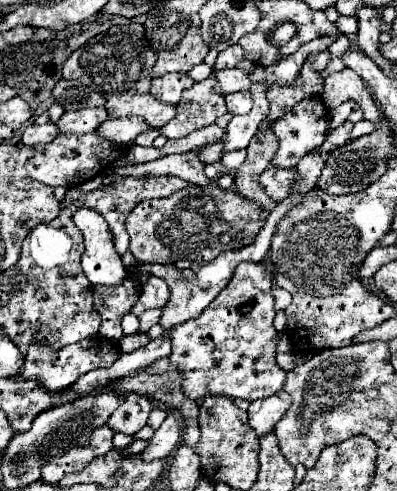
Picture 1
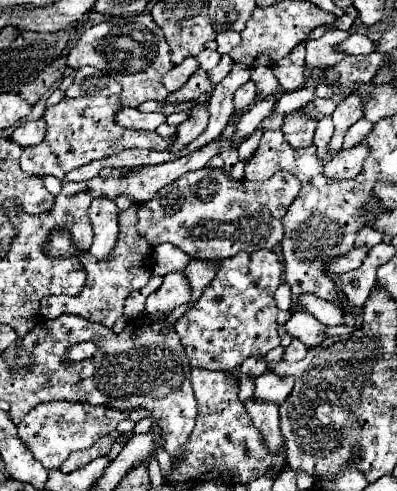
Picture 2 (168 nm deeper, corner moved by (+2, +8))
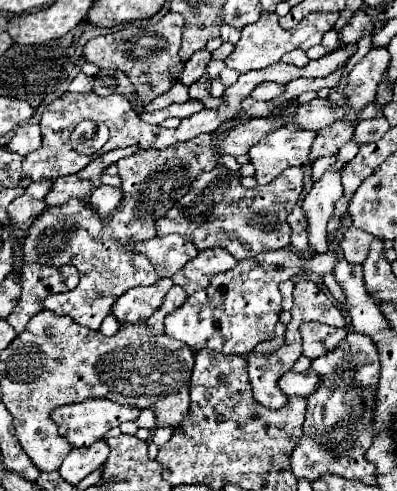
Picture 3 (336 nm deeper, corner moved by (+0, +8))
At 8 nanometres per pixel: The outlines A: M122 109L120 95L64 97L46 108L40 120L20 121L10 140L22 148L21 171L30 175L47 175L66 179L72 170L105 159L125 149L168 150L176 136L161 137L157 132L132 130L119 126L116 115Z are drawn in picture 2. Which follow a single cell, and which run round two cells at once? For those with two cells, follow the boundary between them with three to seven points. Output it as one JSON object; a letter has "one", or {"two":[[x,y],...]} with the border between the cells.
{"A":{"two":[[42,119],[46,125],[42,139],[38,143],[28,145],[22,149]]}}

